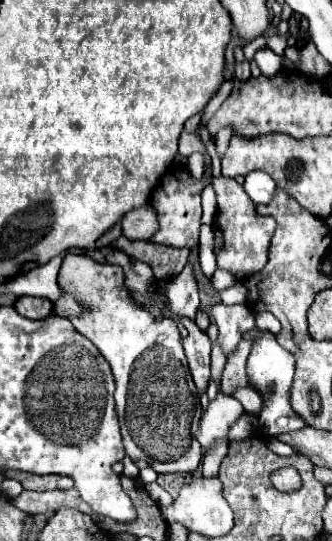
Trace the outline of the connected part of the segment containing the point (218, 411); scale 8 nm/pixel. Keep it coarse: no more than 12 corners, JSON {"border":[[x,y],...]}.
{"border":[[217,393],[203,411],[197,441],[203,451],[229,443],[229,429],[245,409]]}

